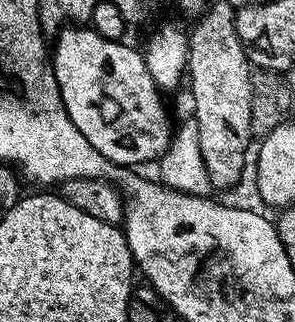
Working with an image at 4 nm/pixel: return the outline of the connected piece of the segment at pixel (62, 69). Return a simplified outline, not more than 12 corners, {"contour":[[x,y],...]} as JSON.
{"contour":[[56,33],[79,134],[141,166],[171,143],[162,89],[129,42]]}

